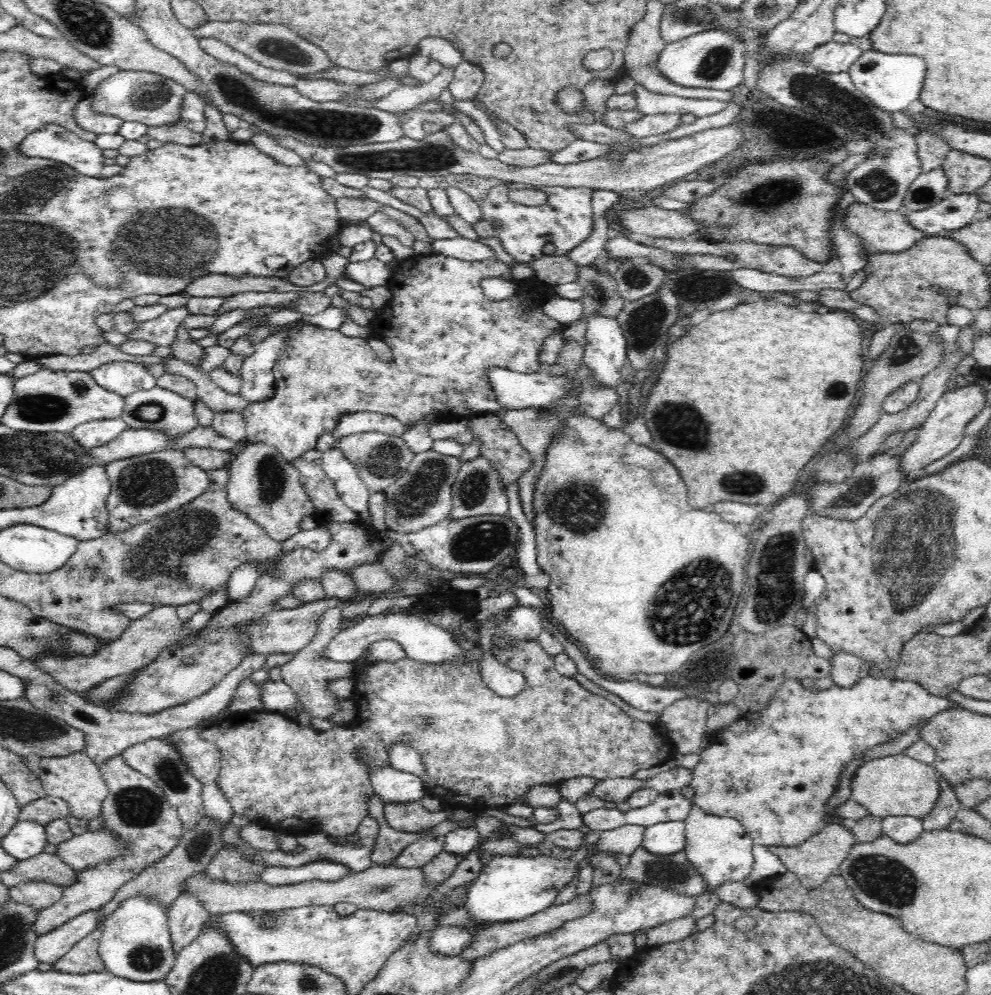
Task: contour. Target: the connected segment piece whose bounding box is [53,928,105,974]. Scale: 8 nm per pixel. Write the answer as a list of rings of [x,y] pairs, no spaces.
[[[101,928],[81,938],[58,962],[53,970],[70,974],[88,974],[105,970],[100,958],[98,945],[101,939]]]

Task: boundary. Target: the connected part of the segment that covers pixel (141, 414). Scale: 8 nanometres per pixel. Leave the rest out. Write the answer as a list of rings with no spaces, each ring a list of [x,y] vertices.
[[[156,385],[150,390],[139,390],[125,397],[125,408],[120,418],[125,420],[128,429],[161,430],[171,438],[180,437],[198,426],[194,413],[195,402],[176,394],[172,390]]]

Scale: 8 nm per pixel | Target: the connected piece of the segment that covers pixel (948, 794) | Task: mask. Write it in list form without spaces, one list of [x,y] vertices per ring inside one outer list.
[[[940,779],[940,794],[934,810],[922,818],[925,831],[948,829],[956,814],[965,807],[958,801],[954,785]]]

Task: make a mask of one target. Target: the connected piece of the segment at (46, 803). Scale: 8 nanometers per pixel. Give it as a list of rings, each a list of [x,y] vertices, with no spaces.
[[[46,795],[30,805],[21,808],[19,821],[38,822],[44,826],[59,819],[68,819],[71,811],[68,802],[56,796]]]

